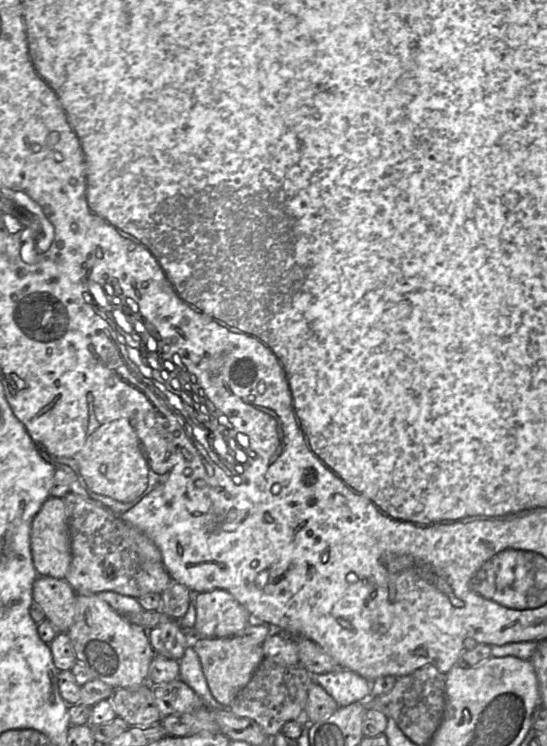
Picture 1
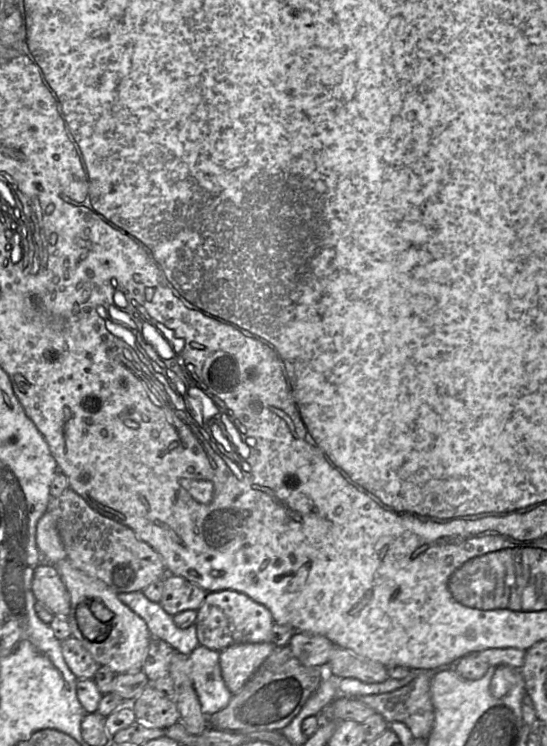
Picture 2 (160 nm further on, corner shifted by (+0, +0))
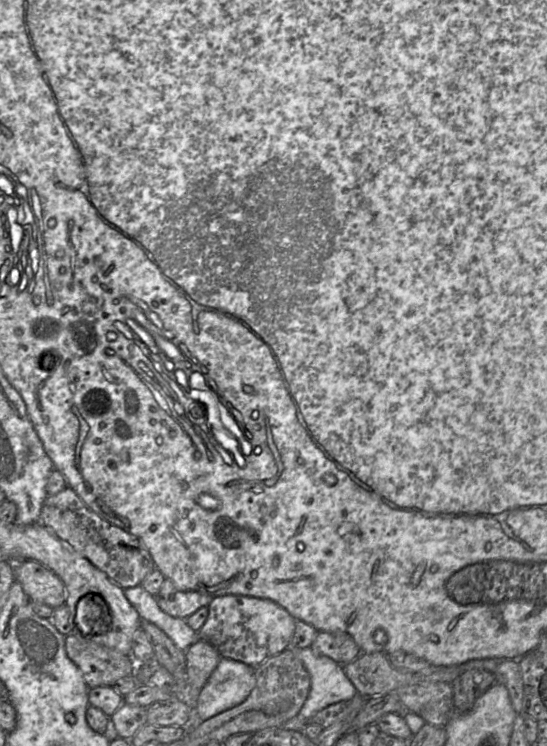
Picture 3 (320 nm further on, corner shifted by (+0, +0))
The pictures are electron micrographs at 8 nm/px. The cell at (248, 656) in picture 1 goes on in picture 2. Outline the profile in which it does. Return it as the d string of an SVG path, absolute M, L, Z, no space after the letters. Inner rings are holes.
M269 642L240 643L220 651L222 677L232 695L243 688L274 648Z

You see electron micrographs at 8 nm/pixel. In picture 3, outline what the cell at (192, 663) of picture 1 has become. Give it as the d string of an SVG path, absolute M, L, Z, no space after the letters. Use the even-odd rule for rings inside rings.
M222 657L203 687L196 714L206 721L242 703L256 684L255 667Z

